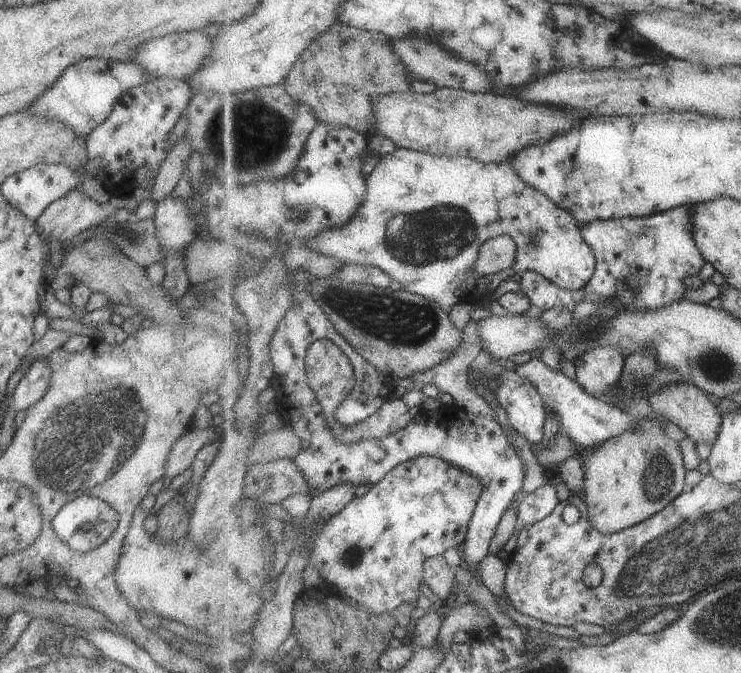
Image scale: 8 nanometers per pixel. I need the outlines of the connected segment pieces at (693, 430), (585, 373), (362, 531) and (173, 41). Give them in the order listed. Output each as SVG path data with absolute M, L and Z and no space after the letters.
M687 382L672 384L672 386L666 384L666 388L662 388L660 392L651 397L651 404L655 410L663 412L670 420L673 420L673 423L694 441L708 443L713 448L721 435L723 428L722 413L724 412L708 398L708 395L710 394L698 388L695 384Z
M616 346L590 349L576 362L576 379L586 392L602 399L610 388L620 383L626 364L626 354Z
M422 455L403 462L364 496L352 500L336 518L330 518L328 524L316 532L316 538L312 536L316 550L312 550L310 566L319 569L321 578L335 584L335 590L341 595L356 600L374 614L392 612L406 602L418 602L425 583L427 560L450 548L461 548L468 538L484 488L484 481L478 476L442 457Z
M192 30L192 32L168 34L164 38L152 38L140 44L134 52L132 61L140 64L144 72L150 76L188 80L194 72L198 72L204 66L210 54L212 54L212 40L198 30Z

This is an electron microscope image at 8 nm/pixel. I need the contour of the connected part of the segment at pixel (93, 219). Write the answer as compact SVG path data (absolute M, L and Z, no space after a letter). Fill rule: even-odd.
M77 188L44 209L36 218L37 231L41 237L49 239L46 242L69 243L87 228L102 225L113 216L112 212L109 205L90 200L81 188Z

